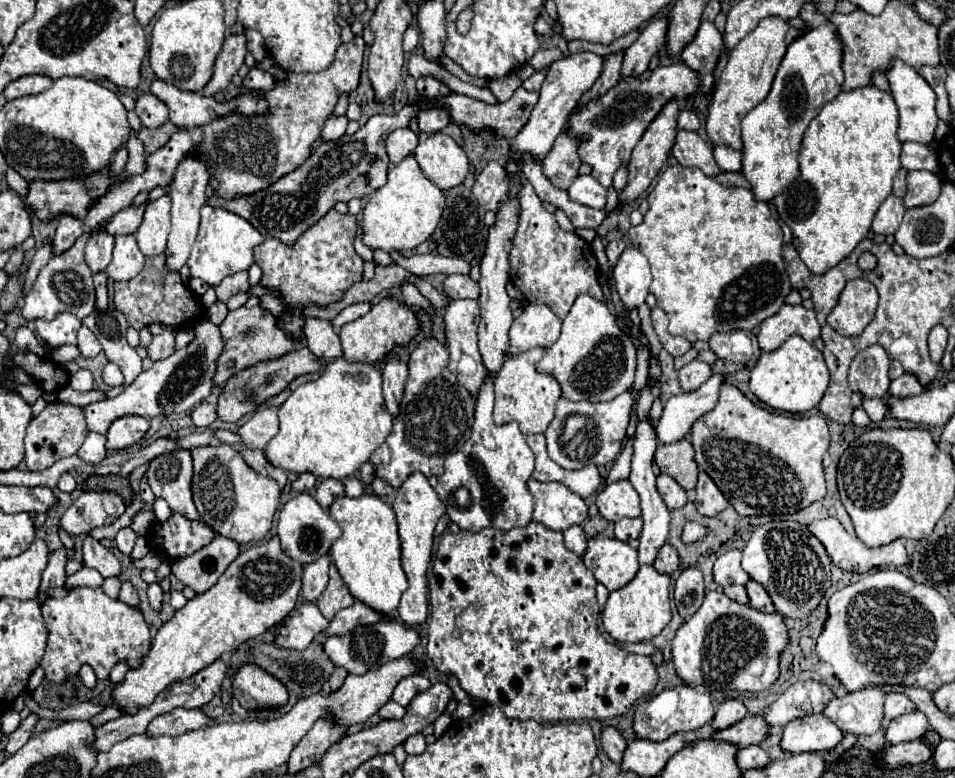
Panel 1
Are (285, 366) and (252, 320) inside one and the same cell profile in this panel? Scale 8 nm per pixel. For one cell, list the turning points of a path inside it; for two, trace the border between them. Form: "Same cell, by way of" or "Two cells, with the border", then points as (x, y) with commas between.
Two cells, with the border (228, 380), (244, 369), (249, 369), (264, 361), (280, 359), (280, 357), (294, 353), (294, 351), (299, 351), (305, 346)

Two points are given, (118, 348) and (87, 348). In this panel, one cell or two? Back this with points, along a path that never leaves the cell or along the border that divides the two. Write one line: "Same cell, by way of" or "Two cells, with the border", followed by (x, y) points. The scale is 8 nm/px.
Two cells, with the border (80, 325), (88, 327), (96, 335), (103, 352)

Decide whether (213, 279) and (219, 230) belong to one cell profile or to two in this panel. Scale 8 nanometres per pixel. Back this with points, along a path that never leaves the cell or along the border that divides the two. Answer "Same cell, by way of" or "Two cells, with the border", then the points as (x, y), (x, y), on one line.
Same cell, by way of (219, 255)

